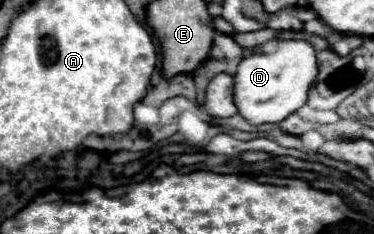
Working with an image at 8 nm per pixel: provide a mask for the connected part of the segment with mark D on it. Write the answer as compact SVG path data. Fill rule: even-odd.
M279 41L279 49L273 53L249 53L237 67L235 75L235 107L239 115L243 115L249 123L261 125L261 123L279 123L287 115L295 113L299 107L307 103L307 91L317 75L317 59L315 49L307 41Z

